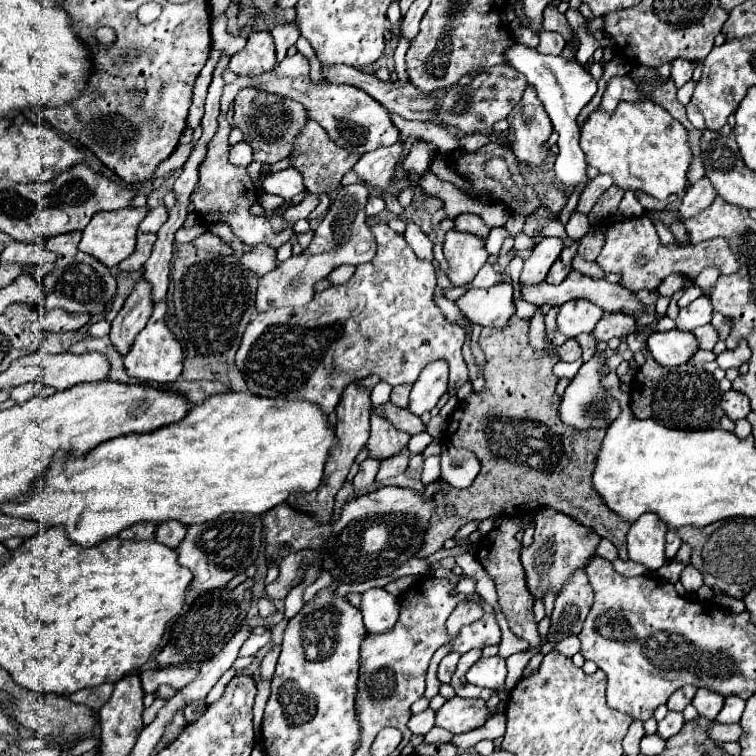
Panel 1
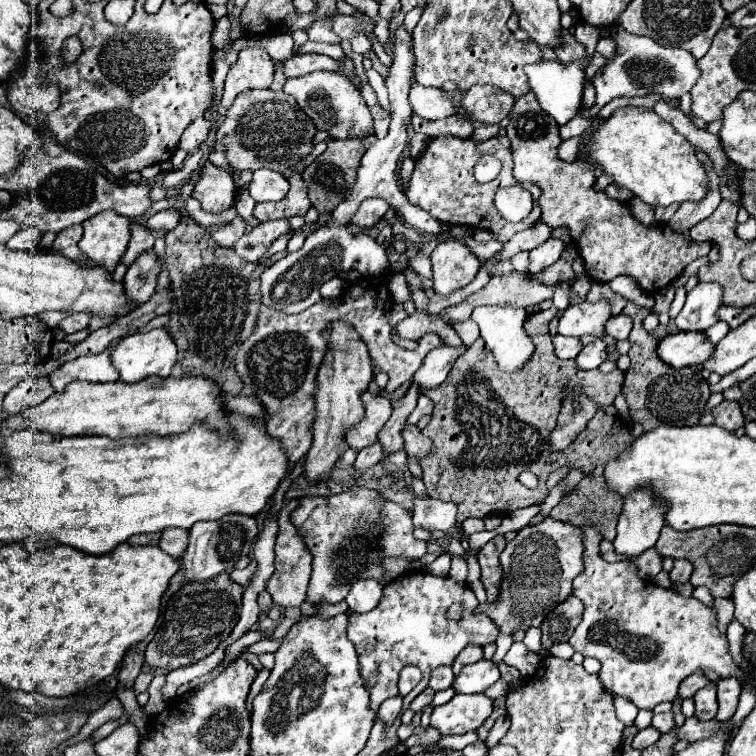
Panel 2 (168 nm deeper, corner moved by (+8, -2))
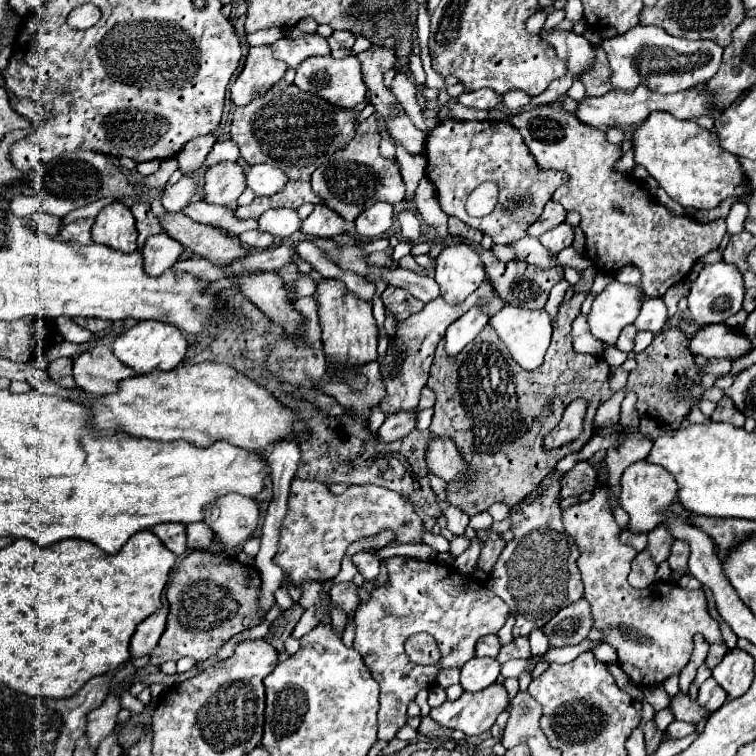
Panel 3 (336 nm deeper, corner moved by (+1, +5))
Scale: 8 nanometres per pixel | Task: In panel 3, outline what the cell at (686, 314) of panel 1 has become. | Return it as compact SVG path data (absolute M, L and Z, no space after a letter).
M715 263L715 265L705 265L699 273L699 277L693 281L691 291L689 291L689 313L691 319L697 325L709 325L709 323L725 323L727 317L735 315L741 309L743 301L743 279L741 273L735 265L729 263Z

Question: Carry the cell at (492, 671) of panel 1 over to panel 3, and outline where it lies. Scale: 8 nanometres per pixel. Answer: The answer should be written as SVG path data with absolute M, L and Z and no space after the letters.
M473 657L461 667L461 687L465 691L481 691L497 681L499 661L493 657Z

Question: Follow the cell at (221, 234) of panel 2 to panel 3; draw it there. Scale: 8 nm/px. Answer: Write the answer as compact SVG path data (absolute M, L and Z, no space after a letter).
M279 81L265 95L257 97L245 107L235 107L231 121L231 139L237 143L241 157L247 163L271 163L289 175L287 187L275 197L255 197L251 205L239 207L235 211L237 219L261 217L263 211L273 207L301 207L303 203L321 203L321 199L311 191L311 173L317 165L329 161L331 153L345 147L355 135L355 115L353 111L337 109L325 99L301 91L295 85Z

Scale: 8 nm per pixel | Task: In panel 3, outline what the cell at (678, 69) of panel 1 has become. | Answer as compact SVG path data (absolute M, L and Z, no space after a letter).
M637 25L623 35L613 39L603 39L601 47L607 53L607 61L611 67L611 85L613 91L633 91L641 83L659 93L683 91L695 85L703 85L709 77L713 77L721 65L723 49L713 41L689 41L681 37L671 37L665 29L657 25Z

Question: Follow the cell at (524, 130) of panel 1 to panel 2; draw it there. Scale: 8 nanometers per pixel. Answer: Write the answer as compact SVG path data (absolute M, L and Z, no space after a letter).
M532 92L516 100L506 130L512 142L514 178L518 182L534 182L542 188L542 196L538 198L542 220L552 228L570 228L570 236L578 246L590 278L598 282L610 282L612 278L626 274L632 276L648 294L656 294L662 288L670 286L690 262L710 252L710 242L688 242L684 234L672 230L668 224L644 226L634 220L626 202L618 202L608 198L604 192L596 192L596 176L588 160L560 160L558 146L562 144L562 138L558 132L558 124L542 110L538 98L532 96Z

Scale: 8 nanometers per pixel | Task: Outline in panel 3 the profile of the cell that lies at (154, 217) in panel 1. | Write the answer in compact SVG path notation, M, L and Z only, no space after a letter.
M197 201L197 203L189 203L187 207L181 209L181 213L185 213L189 219L197 221L197 223L205 223L205 225L213 225L225 231L231 231L235 235L241 235L243 231L249 229L257 229L257 219L237 219L233 215L233 211L223 209L219 205L209 205L205 201Z

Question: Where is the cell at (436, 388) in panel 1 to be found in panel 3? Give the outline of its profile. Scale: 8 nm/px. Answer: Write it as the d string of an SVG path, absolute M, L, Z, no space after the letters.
M469 309L465 317L457 319L453 325L449 325L445 335L445 351L449 357L455 357L467 343L471 343L479 331L487 325L489 315L481 313L479 309Z

